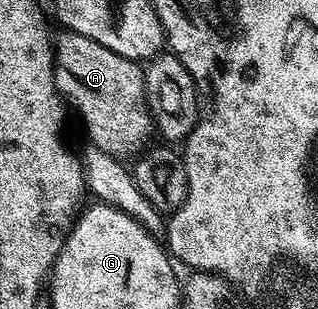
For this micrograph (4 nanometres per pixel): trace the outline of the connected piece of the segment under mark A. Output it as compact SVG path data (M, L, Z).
M69 31L59 34L52 41L54 82L67 106L78 112L90 136L89 144L119 159L141 154L151 144L150 136L153 138L156 133L146 105L143 66L124 55L116 55L116 51L108 51L96 39Z

